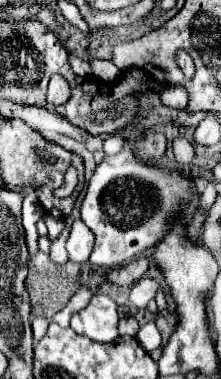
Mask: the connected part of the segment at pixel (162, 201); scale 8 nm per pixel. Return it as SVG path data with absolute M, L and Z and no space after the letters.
M130 144L114 156L104 156L96 166L86 196L80 206L82 222L96 236L90 262L98 266L118 266L130 262L138 252L152 248L166 230L166 218L182 210L192 196L188 180L168 168L148 168L132 158Z

